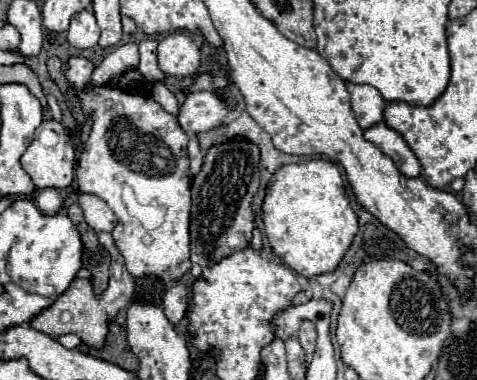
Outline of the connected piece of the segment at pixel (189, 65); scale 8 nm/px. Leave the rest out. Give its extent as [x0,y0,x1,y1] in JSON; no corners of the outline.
[157,32,200,78]

